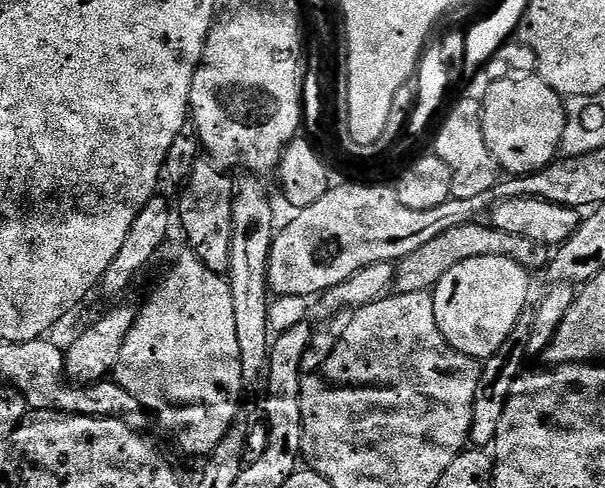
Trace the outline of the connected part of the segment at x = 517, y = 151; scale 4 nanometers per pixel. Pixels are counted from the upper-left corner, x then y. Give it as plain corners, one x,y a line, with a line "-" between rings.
529,79
519,84
504,81
504,84
495,85
492,92
483,99
482,116
486,143
505,174
537,173
557,160
564,144
564,128
568,123
568,114
564,112
564,101
560,94
555,93
546,82
541,84
539,81

